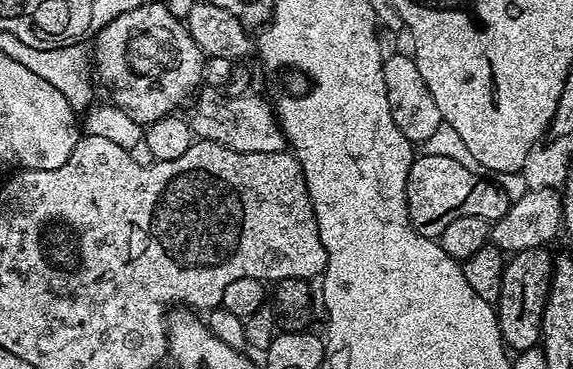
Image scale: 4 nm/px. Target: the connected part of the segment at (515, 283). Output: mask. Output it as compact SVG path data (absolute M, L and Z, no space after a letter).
M548 247L524 249L521 252L512 253L505 261L503 270L503 286L499 286L499 298L496 302L497 321L501 327L501 336L505 339L506 349L514 353L526 352L538 347L542 343L541 323L545 313L545 303L549 297L549 287L553 281L554 253L549 253Z

